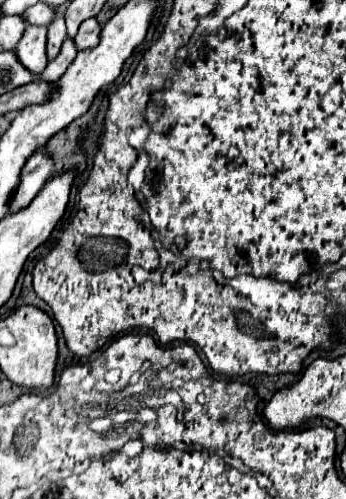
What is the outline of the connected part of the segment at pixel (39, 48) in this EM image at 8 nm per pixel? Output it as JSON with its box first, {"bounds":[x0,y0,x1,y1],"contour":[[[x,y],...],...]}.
{"bounds":[16,26,48,76],"contour":[[[28,26],[22,40],[16,46],[16,54],[18,60],[36,76],[40,72],[44,72],[48,60],[46,60],[46,34],[48,28],[36,28],[36,26]]]}

